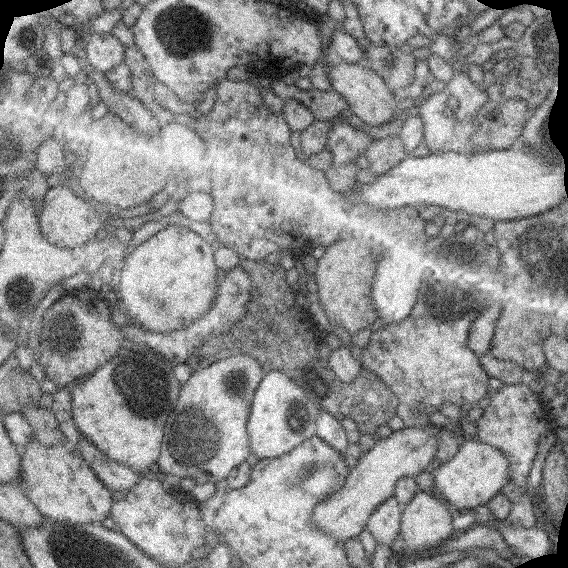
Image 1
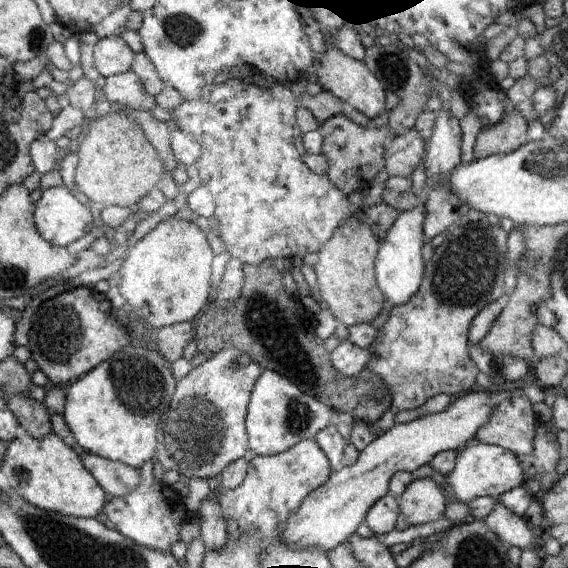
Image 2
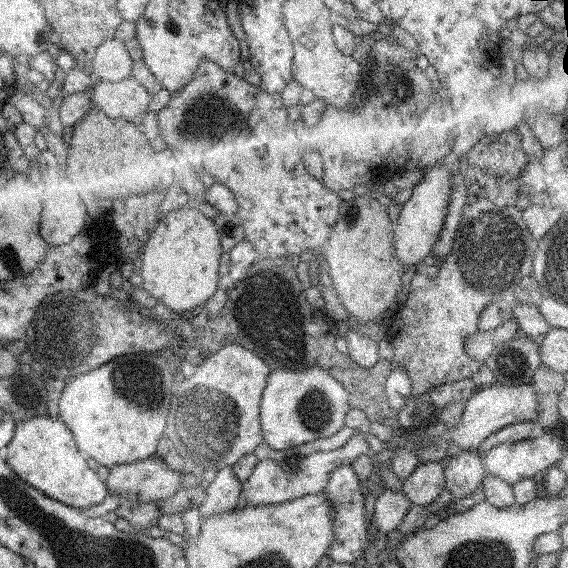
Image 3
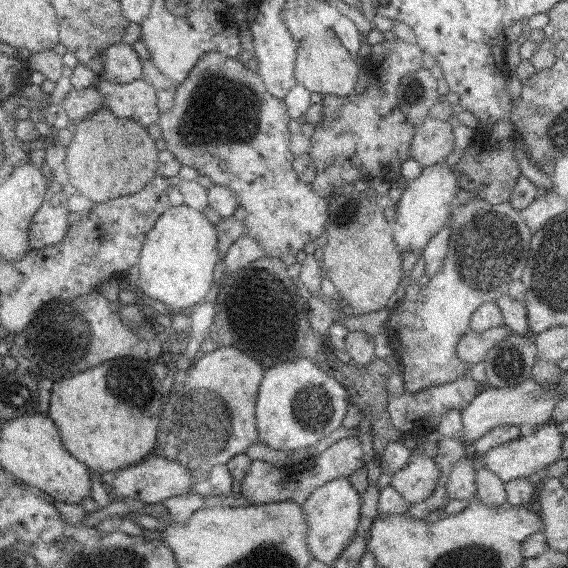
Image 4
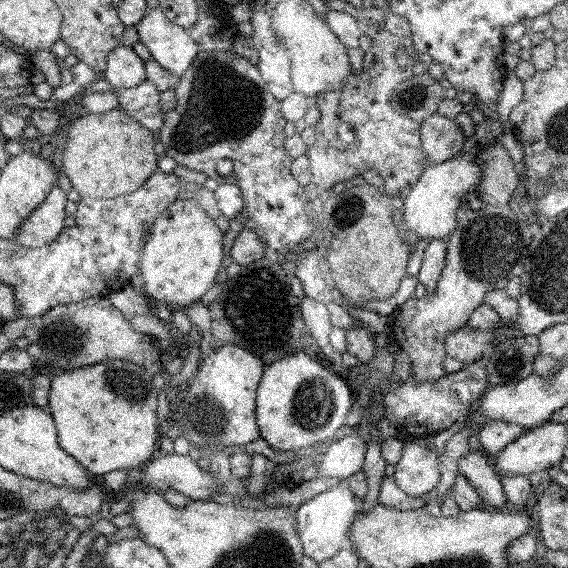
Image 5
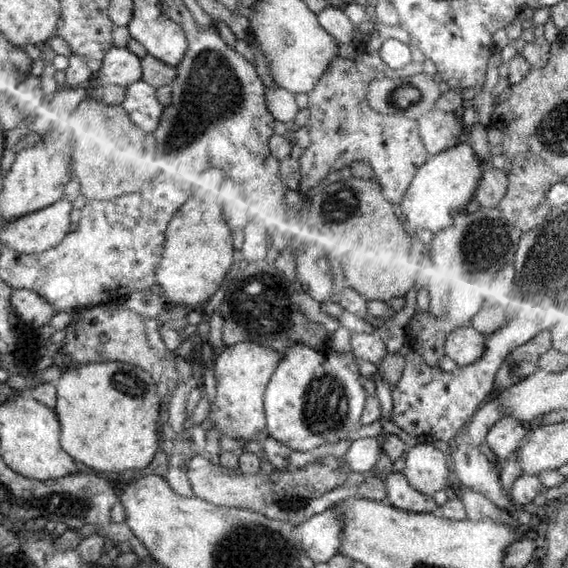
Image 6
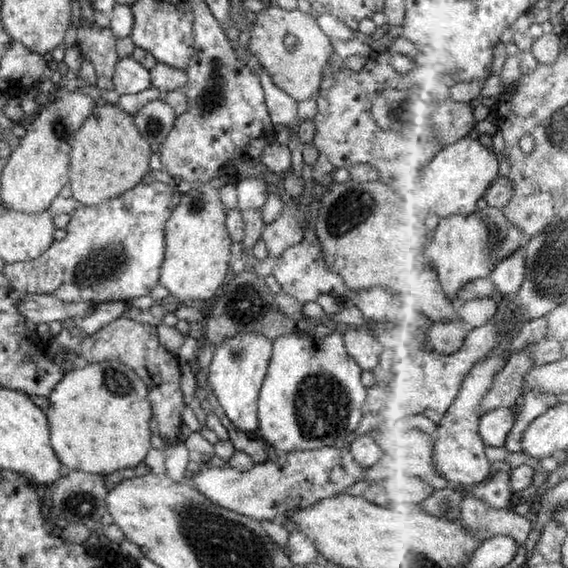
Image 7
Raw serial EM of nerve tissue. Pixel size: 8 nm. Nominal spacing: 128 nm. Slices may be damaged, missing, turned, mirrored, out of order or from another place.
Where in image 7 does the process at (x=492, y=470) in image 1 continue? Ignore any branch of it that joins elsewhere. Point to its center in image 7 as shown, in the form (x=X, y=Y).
(x=556, y=431)

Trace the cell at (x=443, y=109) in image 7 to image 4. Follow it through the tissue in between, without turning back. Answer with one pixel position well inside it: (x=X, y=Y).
(x=433, y=140)

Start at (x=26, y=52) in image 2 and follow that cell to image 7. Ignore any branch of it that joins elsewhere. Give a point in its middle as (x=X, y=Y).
(x=35, y=2)

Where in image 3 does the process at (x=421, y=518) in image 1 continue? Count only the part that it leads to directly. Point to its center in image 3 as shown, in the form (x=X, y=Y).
(x=426, y=484)

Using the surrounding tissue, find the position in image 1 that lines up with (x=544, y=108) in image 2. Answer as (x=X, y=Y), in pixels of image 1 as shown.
(x=539, y=106)

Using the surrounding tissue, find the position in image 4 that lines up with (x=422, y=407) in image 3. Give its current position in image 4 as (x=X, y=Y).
(x=416, y=408)

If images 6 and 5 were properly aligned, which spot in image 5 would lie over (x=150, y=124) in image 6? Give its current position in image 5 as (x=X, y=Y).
(x=158, y=127)

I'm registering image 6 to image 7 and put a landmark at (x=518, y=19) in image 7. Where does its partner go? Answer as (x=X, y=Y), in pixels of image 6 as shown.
(x=510, y=22)

